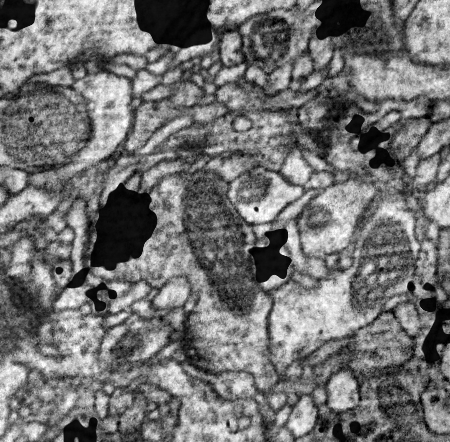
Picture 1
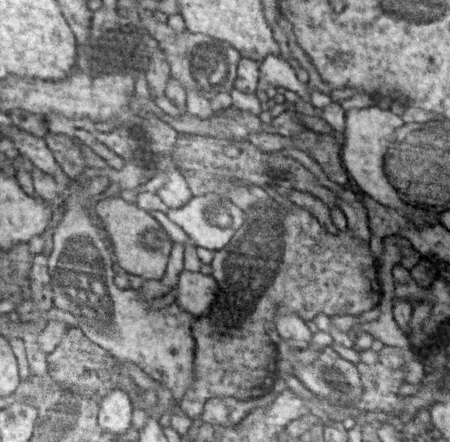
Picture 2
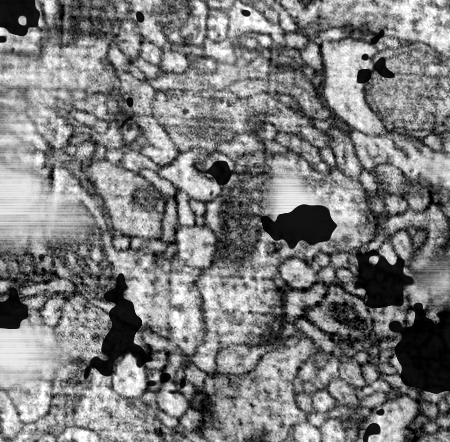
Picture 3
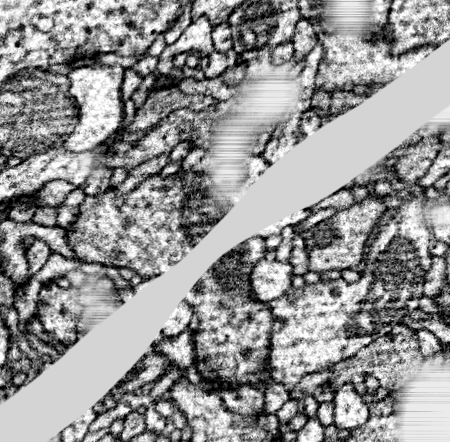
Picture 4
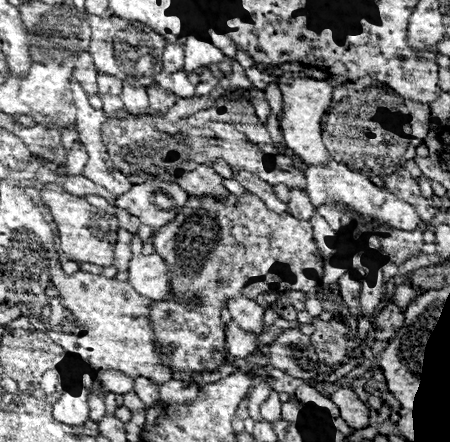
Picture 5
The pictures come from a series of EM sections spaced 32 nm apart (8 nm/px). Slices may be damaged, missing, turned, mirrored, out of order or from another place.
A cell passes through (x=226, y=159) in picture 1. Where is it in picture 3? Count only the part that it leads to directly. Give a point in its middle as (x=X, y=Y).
(x=244, y=145)

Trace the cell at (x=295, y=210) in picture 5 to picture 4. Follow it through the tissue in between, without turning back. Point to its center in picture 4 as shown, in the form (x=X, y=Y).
(x=97, y=182)

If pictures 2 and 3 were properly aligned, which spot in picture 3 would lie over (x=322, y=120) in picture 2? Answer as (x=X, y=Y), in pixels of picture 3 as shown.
(x=298, y=58)

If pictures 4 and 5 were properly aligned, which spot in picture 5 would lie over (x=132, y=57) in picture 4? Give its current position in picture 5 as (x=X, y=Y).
(x=269, y=66)

